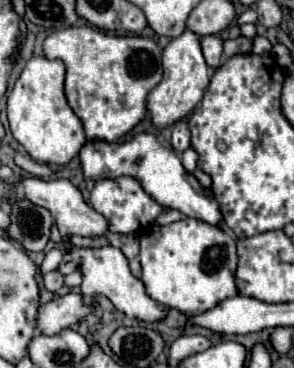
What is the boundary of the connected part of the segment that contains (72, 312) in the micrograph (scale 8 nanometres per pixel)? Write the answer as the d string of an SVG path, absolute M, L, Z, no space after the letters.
M70 291L62 297L54 297L40 309L36 317L36 327L44 335L60 333L62 329L74 327L88 313L90 305L84 301L84 297L80 293Z

